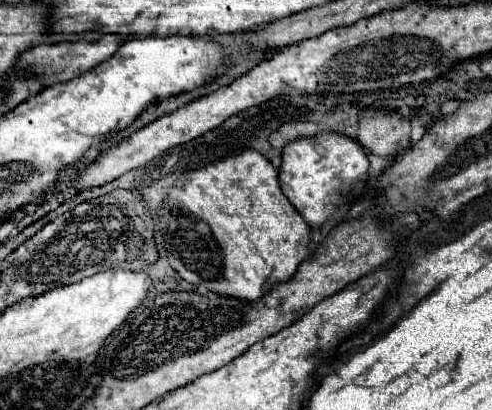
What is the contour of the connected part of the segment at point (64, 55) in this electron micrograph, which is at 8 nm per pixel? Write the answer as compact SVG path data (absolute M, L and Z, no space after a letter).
M104 34L104 36L100 36L100 40L94 40L94 42L88 42L88 40L82 42L82 38L80 38L76 42L40 44L34 50L28 50L26 54L22 54L22 58L18 60L16 66L18 68L32 66L34 74L38 74L42 80L46 80L46 86L52 86L52 84L58 84L58 82L64 82L64 80L72 80L74 76L78 76L78 74L82 74L86 70L92 70L100 62L108 60L124 42L126 42L126 36Z

